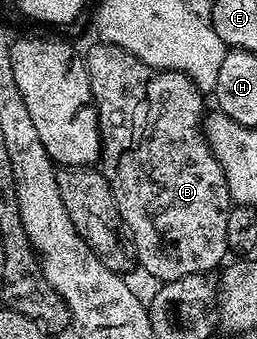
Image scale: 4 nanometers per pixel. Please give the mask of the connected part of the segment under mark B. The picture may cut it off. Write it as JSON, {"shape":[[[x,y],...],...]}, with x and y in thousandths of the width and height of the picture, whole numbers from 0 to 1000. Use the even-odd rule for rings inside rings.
{"shape":[[[370,127],[335,153],[335,180],[346,195],[370,192],[451,192],[436,204],[436,227],[389,230],[381,221],[358,227],[358,286],[374,295],[374,324],[389,342],[389,460],[397,466],[397,507],[405,522],[428,540],[436,572],[444,575],[444,599],[451,617],[467,628],[467,640],[490,658],[490,670],[514,684],[514,714],[529,732],[529,767],[541,791],[564,794],[591,817],[611,817],[611,832],[634,835],[673,829],[677,823],[708,823],[724,811],[798,811],[821,808],[821,794],[852,796],[875,779],[879,761],[891,755],[887,708],[879,705],[879,646],[895,646],[895,622],[911,614],[911,596],[887,543],[879,540],[879,516],[864,504],[864,493],[848,481],[848,469],[833,457],[825,437],[809,431],[809,410],[794,398],[790,372],[802,342],[802,319],[794,322],[798,277],[767,251],[716,224],[708,215],[658,215],[634,204],[588,204],[580,192],[549,192],[533,186],[529,168],[506,162],[475,139],[428,133],[416,127]],[[576,345],[747,345],[747,357],[763,366],[763,383],[747,392],[747,463],[712,463],[700,454],[700,416],[669,392],[603,392],[591,383],[591,357]]]}

